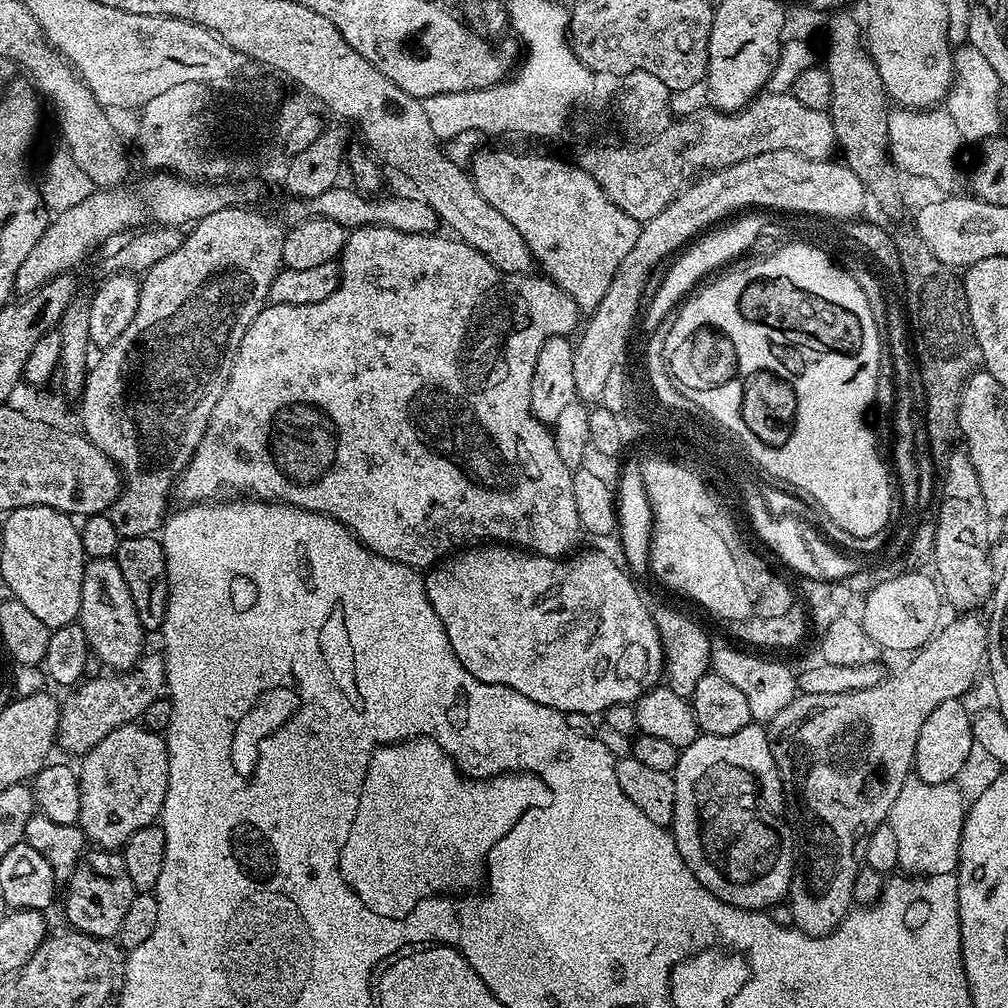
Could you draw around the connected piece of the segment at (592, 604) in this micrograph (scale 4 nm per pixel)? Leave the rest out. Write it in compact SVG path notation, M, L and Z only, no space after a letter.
M484 542L479 546L468 546L455 554L439 561L435 566L427 569L424 576L426 594L430 598L430 606L434 606L434 614L442 622L446 630L446 638L450 638L450 646L474 674L482 682L491 684L505 684L518 694L526 694L526 698L534 698L542 706L550 706L565 714L572 712L596 712L603 714L610 706L621 702L635 702L650 688L655 688L661 683L664 670L664 651L662 642L658 638L658 630L654 626L652 608L644 605L640 592L636 589L637 581L619 563L615 564L604 552L584 552L581 556L569 555L567 558L554 556L537 556L527 550L521 550L515 546L505 546L500 542Z

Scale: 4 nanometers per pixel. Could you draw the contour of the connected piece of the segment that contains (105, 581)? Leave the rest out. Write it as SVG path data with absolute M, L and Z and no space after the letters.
M89 559L85 563L78 622L86 634L91 655L97 656L105 669L131 670L146 651L144 627L138 622L134 598L130 598L130 590L126 590L126 578L122 578L115 559Z

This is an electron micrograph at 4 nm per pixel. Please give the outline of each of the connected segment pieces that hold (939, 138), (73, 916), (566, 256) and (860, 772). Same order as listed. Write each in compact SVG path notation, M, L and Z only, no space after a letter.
M894 108L888 113L887 124L888 155L901 173L932 180L944 192L957 189L954 187L960 174L956 170L956 158L964 141L955 121L944 108Z
M93 847L91 850L85 851L83 855L81 855L80 861L78 862L78 866L74 866L74 874L70 874L70 878L66 882L65 888L68 889L66 889L65 892L63 889L62 900L64 896L64 916L66 919L68 919L67 927L77 932L84 932L86 935L98 936L101 938L116 938L118 936L119 927L122 924L122 918L125 917L125 913L126 910L129 909L130 902L134 901L134 898L137 894L134 882L130 882L130 874L126 874L126 862L124 861L123 855L121 855L121 853L116 850L109 850L107 848L97 847Z
M496 148L493 152L481 150L471 161L470 175L482 198L486 198L490 206L514 222L539 271L553 284L557 284L581 311L591 312L595 309L605 297L622 258L630 254L634 242L638 242L641 221L630 218L626 210L618 210L618 206L606 198L602 186L598 186L598 182L594 182L591 174L582 170L579 163L567 164L556 156L539 156L536 152L507 152L504 148Z
M960 614L955 618L957 620L950 621L948 625L945 623L936 635L909 659L913 660L905 668L898 669L893 676L890 676L890 674L885 675L883 680L878 682L876 686L872 686L870 689L854 690L853 692L840 694L806 693L797 695L796 699L783 708L767 725L766 731L770 754L776 763L780 781L784 784L784 802L787 811L791 815L792 812L796 815L794 828L798 833L798 851L796 852L796 863L792 870L792 881L788 887L786 905L788 904L789 910L792 911L791 923L800 931L805 932L807 936L828 936L847 918L850 909L853 907L852 887L854 886L854 878L864 864L864 855L866 854L866 846L870 842L870 834L874 834L874 830L878 825L887 821L890 810L894 806L894 798L898 798L902 786L908 781L910 773L913 771L912 759L918 746L918 734L922 734L922 722L926 722L926 718L930 718L930 713L938 706L942 706L942 702L967 697L966 694L971 690L972 683L980 676L980 667L982 669L985 667L988 658L987 623L981 617L979 620L976 614Z

